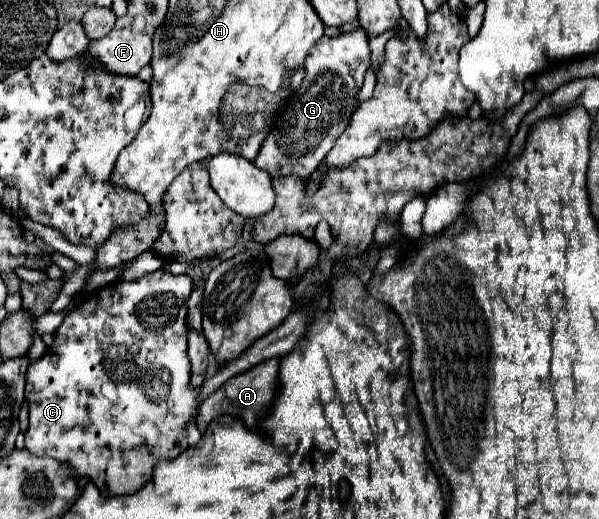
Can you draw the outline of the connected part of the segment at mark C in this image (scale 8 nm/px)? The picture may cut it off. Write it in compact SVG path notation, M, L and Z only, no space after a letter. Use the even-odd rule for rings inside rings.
M162 269L144 275L136 281L116 281L110 283L96 293L86 295L62 321L62 325L54 333L54 343L48 347L46 355L38 361L30 363L26 371L26 401L30 411L30 427L26 431L26 449L36 457L54 457L60 463L68 463L70 469L76 475L88 475L98 487L104 487L104 495L126 495L138 491L146 481L150 481L156 465L164 459L176 459L184 449L188 449L186 437L184 437L184 425L190 417L198 413L196 407L196 391L188 387L190 381L190 361L186 357L186 345L188 345L188 327L186 327L186 301L194 289L194 283L188 275L172 275ZM126 361L132 361L132 365L138 371L148 373L126 373Z

